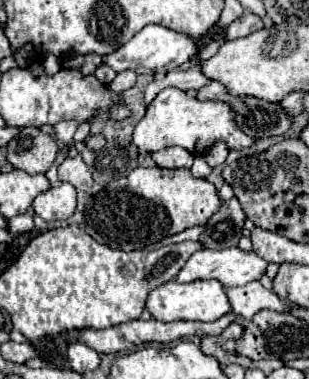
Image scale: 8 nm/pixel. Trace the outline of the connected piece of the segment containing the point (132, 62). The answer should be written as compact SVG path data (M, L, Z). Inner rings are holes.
M146 25L140 33L136 33L128 43L124 43L122 47L118 47L114 53L104 57L104 63L108 67L112 67L116 73L132 69L138 75L154 75L154 73L168 73L174 67L186 63L192 55L198 53L196 49L198 39L190 39L188 35L182 35L174 29L162 27L162 25Z

